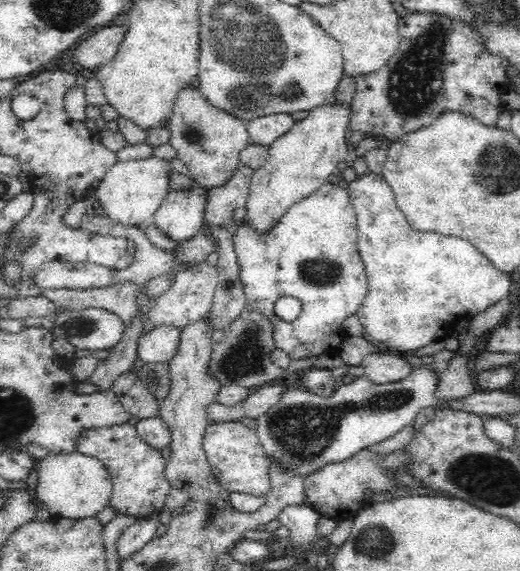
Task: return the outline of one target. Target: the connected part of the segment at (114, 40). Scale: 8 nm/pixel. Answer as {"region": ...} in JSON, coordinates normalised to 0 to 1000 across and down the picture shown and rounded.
{"region":[[[223,39],[163,68],[142,88],[137,107],[158,121],[185,124],[196,112],[208,110],[227,89],[242,54],[238,39]]]}

